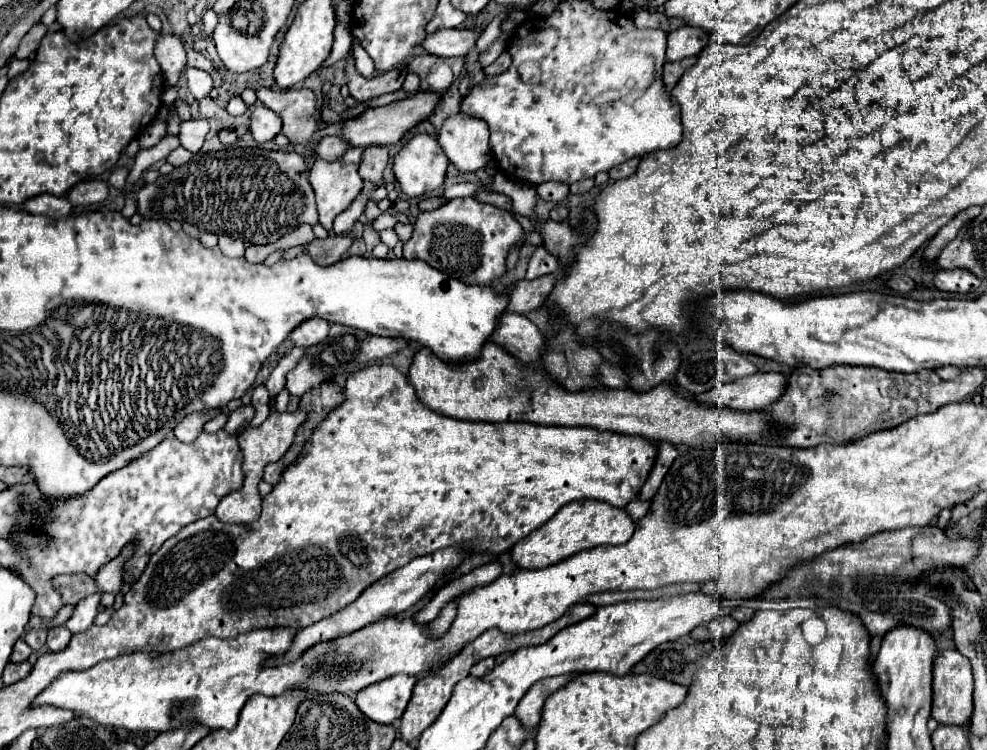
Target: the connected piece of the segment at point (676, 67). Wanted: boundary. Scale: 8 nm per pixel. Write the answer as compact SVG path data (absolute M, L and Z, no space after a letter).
M687 57L683 61L675 61L675 63L665 63L665 71L663 71L663 83L667 87L667 91L671 91L677 81L681 79L681 75L685 73L687 67L691 67L697 61L697 57Z

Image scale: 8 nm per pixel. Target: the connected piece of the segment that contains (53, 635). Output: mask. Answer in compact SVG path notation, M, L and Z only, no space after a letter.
M55 627L55 629L49 629L49 637L47 637L47 647L49 651L57 653L61 649L65 649L69 645L69 639L71 639L71 631L67 627Z

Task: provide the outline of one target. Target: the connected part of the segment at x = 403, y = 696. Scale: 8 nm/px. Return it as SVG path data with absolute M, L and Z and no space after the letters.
M413 675L387 677L375 685L369 685L367 689L361 689L355 703L373 721L389 725L403 715L415 683L417 677Z

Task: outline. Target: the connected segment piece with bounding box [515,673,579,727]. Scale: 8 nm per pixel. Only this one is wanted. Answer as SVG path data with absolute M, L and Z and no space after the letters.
M571 673L571 675L563 675L563 677L553 677L553 679L543 679L537 681L527 695L523 697L523 701L519 703L519 709L515 711L515 715L521 719L521 723L525 727L533 727L535 723L541 721L541 711L543 711L543 703L545 699L555 693L557 689L561 689L563 685L567 685L571 679L575 679L579 673Z

